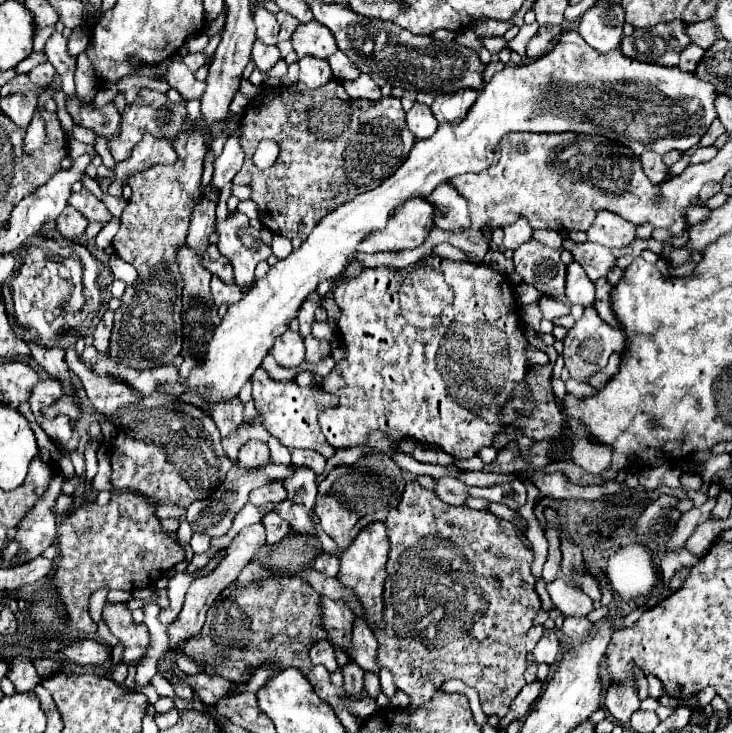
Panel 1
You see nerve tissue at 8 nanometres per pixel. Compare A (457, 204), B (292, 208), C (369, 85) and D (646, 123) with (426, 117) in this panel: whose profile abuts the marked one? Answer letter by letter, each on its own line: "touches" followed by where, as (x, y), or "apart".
A: apart
B: touches (407, 126)
C: apart
D: touches (429, 137)

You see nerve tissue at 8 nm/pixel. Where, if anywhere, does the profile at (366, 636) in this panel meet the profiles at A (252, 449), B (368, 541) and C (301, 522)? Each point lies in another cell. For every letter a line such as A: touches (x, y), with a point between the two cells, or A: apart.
A: apart
B: touches (367, 622)
C: apart

